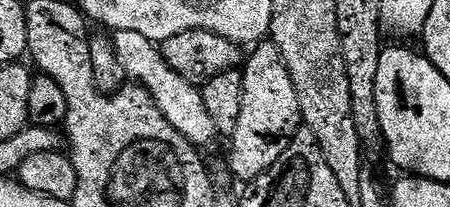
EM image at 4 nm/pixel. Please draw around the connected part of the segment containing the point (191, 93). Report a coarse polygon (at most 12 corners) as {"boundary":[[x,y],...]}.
{"boundary":[[113,32],[127,80],[146,88],[172,129],[216,139],[201,90],[141,33]]}

